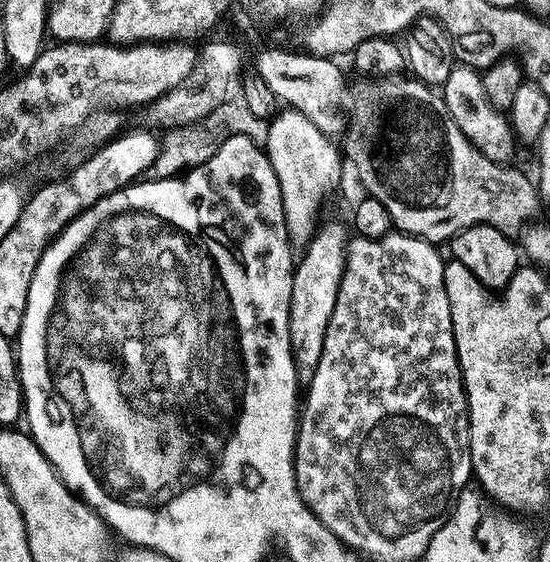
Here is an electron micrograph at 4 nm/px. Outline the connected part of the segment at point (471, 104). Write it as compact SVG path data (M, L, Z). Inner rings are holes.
M463 64L453 65L450 76L442 87L442 97L454 124L462 128L462 136L470 140L486 160L497 164L511 163L511 158L516 154L518 139L512 128L511 122L503 113L493 109L490 100L486 100L486 88L482 88L482 74L479 69Z

